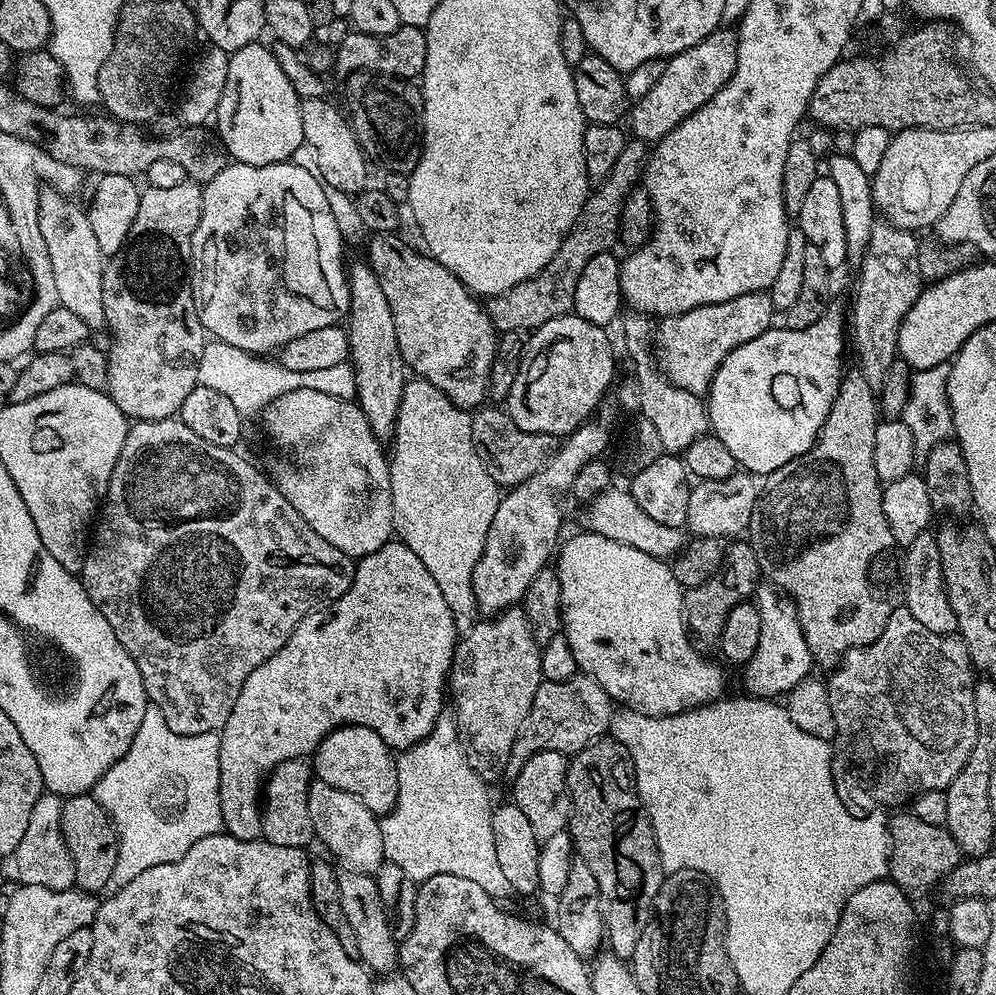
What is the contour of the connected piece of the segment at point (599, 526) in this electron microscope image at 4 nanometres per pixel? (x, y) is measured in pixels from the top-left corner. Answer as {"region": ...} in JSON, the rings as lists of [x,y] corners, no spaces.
{"region":[[[613,486],[592,500],[587,501],[584,520],[587,531],[597,532],[614,542],[622,542],[622,546],[630,546],[634,550],[642,550],[642,554],[650,554],[654,558],[667,561],[675,558],[686,547],[686,532],[684,528],[662,526],[662,522],[654,522],[638,502],[634,502],[631,491],[627,487]]]}

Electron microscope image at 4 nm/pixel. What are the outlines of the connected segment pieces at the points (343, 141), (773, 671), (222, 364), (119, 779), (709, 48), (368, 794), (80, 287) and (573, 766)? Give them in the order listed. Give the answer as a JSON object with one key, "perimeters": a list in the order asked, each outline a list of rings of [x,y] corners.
{"perimeters":[[[[310,96],[300,101],[302,110],[302,134],[307,151],[312,151],[316,159],[314,165],[319,179],[330,183],[337,190],[342,190],[346,195],[355,197],[357,192],[364,191],[370,184],[370,161],[360,148],[358,138],[354,134],[347,115],[340,112],[324,96]]],[[[772,586],[757,587],[754,603],[760,611],[762,631],[758,634],[758,650],[754,650],[754,658],[742,668],[744,688],[748,691],[745,693],[762,700],[784,698],[813,671],[812,651],[806,646],[796,608],[783,592]]],[[[215,338],[209,339],[205,343],[202,350],[202,362],[198,366],[199,384],[202,386],[210,386],[210,390],[218,390],[218,394],[222,394],[226,398],[230,398],[230,402],[234,402],[234,410],[238,410],[241,417],[248,418],[255,414],[263,413],[264,407],[270,402],[274,402],[282,394],[290,394],[290,390],[298,390],[305,388],[306,390],[322,390],[322,394],[330,394],[331,396],[344,396],[344,384],[339,380],[337,369],[330,370],[306,370],[299,372],[298,370],[286,370],[275,359],[265,358],[263,355],[255,352],[247,352],[246,350],[238,350],[238,346],[230,346],[226,342]]],[[[151,702],[142,714],[142,726],[130,742],[130,750],[98,778],[94,795],[116,828],[118,863],[112,884],[119,886],[138,878],[150,866],[178,862],[198,838],[221,831],[220,733],[174,734]]],[[[721,26],[693,48],[667,57],[662,78],[658,78],[653,89],[635,101],[627,113],[626,124],[630,132],[632,127],[631,135],[645,142],[658,141],[670,134],[674,126],[690,118],[690,114],[706,106],[706,102],[710,102],[710,98],[714,98],[714,94],[718,94],[718,90],[722,90],[722,86],[726,86],[734,74],[738,62],[737,35],[735,27]]],[[[343,724],[338,730],[326,734],[312,753],[310,763],[315,779],[326,782],[326,786],[338,786],[338,790],[346,790],[346,794],[354,794],[371,812],[383,814],[396,805],[396,756],[393,749],[366,726]]],[[[60,190],[41,191],[38,202],[38,228],[46,242],[46,254],[50,254],[50,270],[54,270],[54,286],[58,289],[59,307],[73,311],[86,322],[89,330],[103,329],[102,274],[106,257],[98,246],[90,218],[83,207],[67,200]]],[[[601,738],[575,753],[568,762],[568,797],[572,800],[572,812],[568,816],[566,830],[576,845],[576,856],[584,860],[586,866],[590,866],[590,871],[598,882],[607,947],[621,960],[631,961],[646,926],[652,920],[654,898],[666,873],[660,864],[652,819],[649,818],[640,795],[636,793],[636,767],[630,758],[630,750],[626,750],[622,742]]]]}

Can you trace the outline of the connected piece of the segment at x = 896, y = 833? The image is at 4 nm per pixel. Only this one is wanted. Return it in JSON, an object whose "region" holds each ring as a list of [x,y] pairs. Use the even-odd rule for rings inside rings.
{"region":[[[914,812],[896,814],[892,818],[890,816],[887,825],[890,839],[889,879],[907,894],[909,900],[919,902],[960,864],[960,847],[954,842],[947,827],[924,822]]]}

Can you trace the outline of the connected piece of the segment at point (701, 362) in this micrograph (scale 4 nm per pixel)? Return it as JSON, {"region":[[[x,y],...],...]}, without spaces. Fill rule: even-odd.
{"region":[[[767,291],[742,294],[730,302],[698,306],[677,316],[666,316],[654,332],[654,348],[658,353],[658,367],[682,390],[703,397],[712,386],[718,366],[738,346],[758,338],[758,334],[773,327],[774,309]]]}

